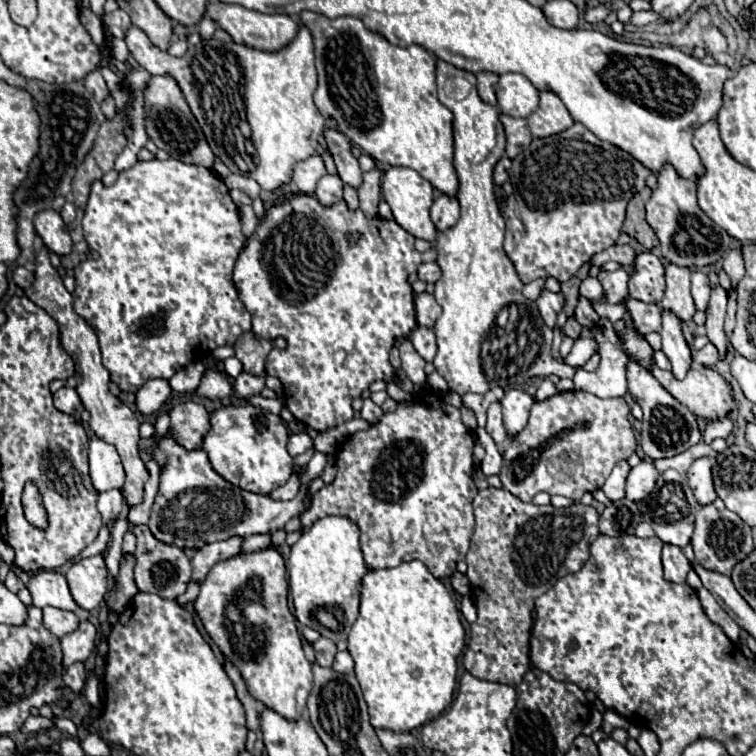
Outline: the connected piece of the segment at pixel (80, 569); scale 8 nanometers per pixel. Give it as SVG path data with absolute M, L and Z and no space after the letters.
M94 555L70 565L66 579L74 601L86 611L96 609L108 589L108 569L102 555Z

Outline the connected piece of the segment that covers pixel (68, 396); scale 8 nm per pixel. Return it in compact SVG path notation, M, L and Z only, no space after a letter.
M62 387L54 393L54 407L62 413L68 415L76 415L76 411L80 409L80 397L76 393L76 389L72 387Z

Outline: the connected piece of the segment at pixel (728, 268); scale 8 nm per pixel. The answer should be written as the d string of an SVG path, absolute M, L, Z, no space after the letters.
M739 249L731 250L724 258L722 268L731 279L730 289L736 287L745 275L745 267L741 251Z

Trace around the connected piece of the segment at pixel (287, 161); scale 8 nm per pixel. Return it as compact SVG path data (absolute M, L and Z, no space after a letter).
M302 21L298 25L296 37L280 51L270 53L246 45L230 47L238 55L242 71L246 71L246 119L242 119L242 111L236 111L230 131L238 131L242 135L242 147L258 155L258 167L250 171L250 177L268 191L288 183L292 167L316 153L318 137L326 125L326 119L312 101L318 87L312 33Z

